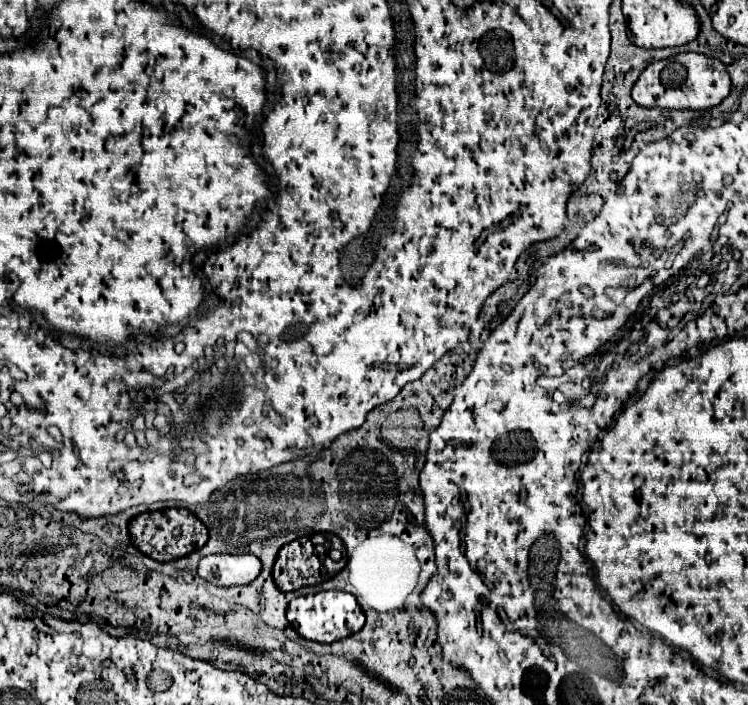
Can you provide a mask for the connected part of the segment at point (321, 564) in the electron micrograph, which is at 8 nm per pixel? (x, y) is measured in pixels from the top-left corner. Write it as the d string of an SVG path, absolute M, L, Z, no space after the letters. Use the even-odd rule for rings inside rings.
M315 534L315 536L303 536L303 540L293 540L291 544L283 546L277 554L275 566L273 566L273 580L281 592L293 592L303 586L315 586L321 582L327 582L329 578L337 576L347 566L347 550L341 542L341 538L333 534ZM321 538L331 540L331 548L325 548L321 544Z

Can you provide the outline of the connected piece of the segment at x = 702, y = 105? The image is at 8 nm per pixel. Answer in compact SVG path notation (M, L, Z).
M677 54L649 64L633 86L633 100L643 108L663 110L707 110L717 106L731 90L725 64L705 54Z

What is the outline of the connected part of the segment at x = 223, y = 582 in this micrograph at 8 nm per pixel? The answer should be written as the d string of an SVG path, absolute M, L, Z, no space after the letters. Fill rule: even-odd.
M211 554L199 562L199 576L219 588L247 586L261 570L263 564L253 554Z

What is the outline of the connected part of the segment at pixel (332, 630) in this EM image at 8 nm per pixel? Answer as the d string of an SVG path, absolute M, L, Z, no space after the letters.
M329 590L329 592L319 592L315 596L305 596L305 598L301 596L291 600L287 608L287 620L307 640L337 642L345 636L359 632L365 624L365 614L351 594L341 590Z

